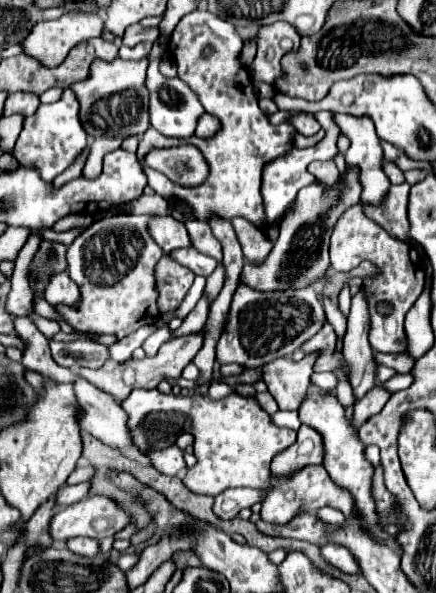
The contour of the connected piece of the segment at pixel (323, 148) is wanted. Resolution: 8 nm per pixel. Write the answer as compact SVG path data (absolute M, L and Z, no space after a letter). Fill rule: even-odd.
M318 112L316 118L320 120L320 126L324 128L324 138L316 144L304 149L293 149L286 154L282 154L282 158L274 158L270 164L264 166L262 170L262 200L264 200L264 210L266 213L266 218L269 224L271 224L296 198L298 190L304 188L304 186L310 186L312 182L316 182L316 178L306 170L306 166L314 160L332 160L334 154L338 152L336 148L336 140L340 136L340 128L338 124L334 122L334 116L332 112Z

